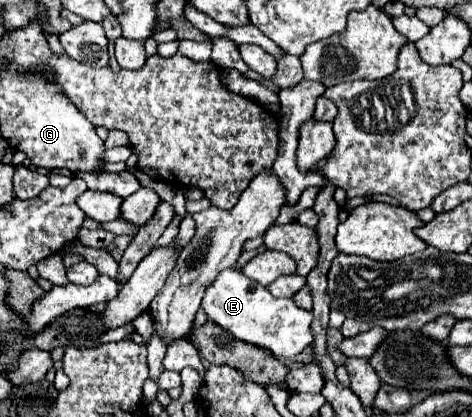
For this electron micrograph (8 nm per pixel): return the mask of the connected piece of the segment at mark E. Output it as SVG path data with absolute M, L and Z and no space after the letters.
M238 269L220 271L218 277L206 287L200 307L204 309L210 321L216 321L236 339L266 347L276 357L294 357L312 343L312 313L296 307L292 299L272 297L272 293L264 285L252 281Z

